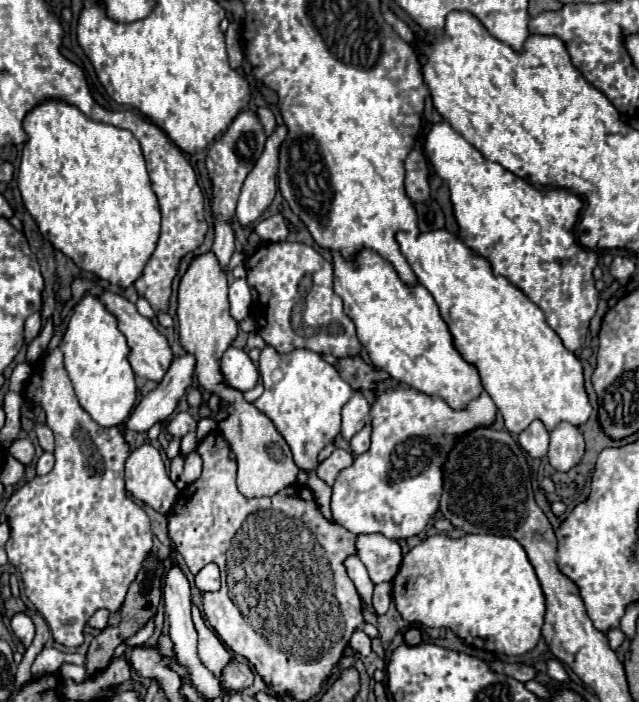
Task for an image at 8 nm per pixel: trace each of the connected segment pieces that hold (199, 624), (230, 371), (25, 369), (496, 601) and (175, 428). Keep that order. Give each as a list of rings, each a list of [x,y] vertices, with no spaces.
[[[192,606],[192,620],[194,626],[198,630],[198,654],[200,660],[204,662],[204,666],[214,674],[214,676],[222,676],[222,670],[234,662],[234,656],[226,650],[226,646],[218,640],[218,636],[204,624],[202,614],[196,606]]]
[[[230,346],[224,352],[222,362],[220,362],[220,372],[222,372],[224,384],[234,386],[234,388],[238,386],[240,392],[252,390],[258,382],[258,370],[252,364],[252,360],[248,358],[246,350],[240,350],[234,346]]]
[[[18,362],[18,364],[14,366],[10,378],[8,378],[10,390],[12,390],[12,392],[20,392],[20,390],[24,388],[24,382],[30,380],[32,372],[34,372],[34,366],[32,366],[32,364],[28,364],[28,362]]]
[[[468,534],[462,538],[430,536],[408,554],[404,554],[400,572],[392,580],[394,604],[404,620],[420,622],[430,628],[450,628],[466,644],[494,654],[520,656],[536,648],[542,638],[546,600],[534,566],[530,564],[522,544],[510,536]]]
[[[178,412],[174,418],[168,422],[168,432],[172,436],[184,436],[188,432],[196,430],[196,420],[188,412]]]

